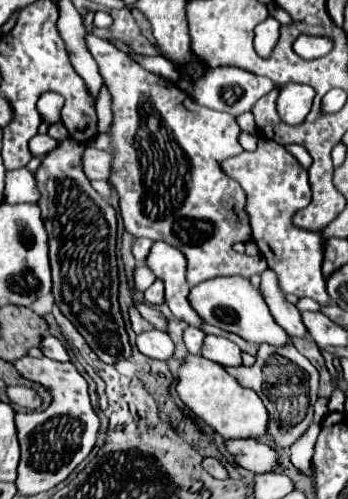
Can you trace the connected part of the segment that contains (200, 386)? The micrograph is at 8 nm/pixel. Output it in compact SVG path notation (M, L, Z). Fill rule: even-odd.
M189 354L177 372L177 394L197 418L213 426L223 438L263 438L267 436L269 414L263 400L249 388L243 388L233 376L229 376L217 362L205 360L203 356Z

